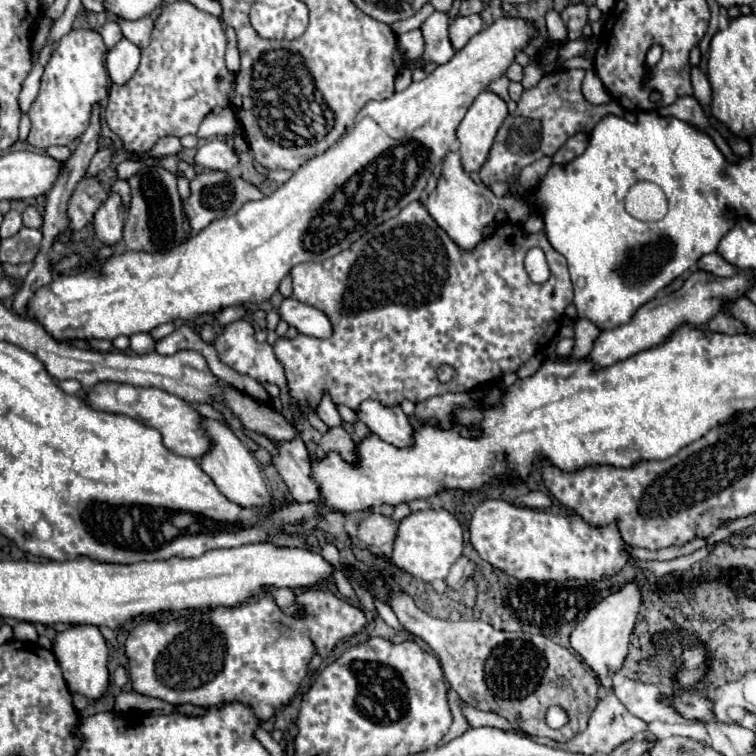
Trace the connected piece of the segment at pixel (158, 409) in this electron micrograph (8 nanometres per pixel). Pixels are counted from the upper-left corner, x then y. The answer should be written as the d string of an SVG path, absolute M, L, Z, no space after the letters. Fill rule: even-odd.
M106 381L106 383L98 383L96 387L92 387L92 391L86 395L86 401L90 407L94 407L98 411L126 415L126 417L132 417L136 421L142 421L144 425L148 425L152 429L158 429L164 445L176 455L202 459L212 445L210 437L206 435L206 431L202 427L202 415L194 407L190 407L184 399L170 395L166 391Z

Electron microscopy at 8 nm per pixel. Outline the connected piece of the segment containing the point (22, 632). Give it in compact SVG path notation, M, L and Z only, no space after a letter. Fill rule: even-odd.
M18 623L18 625L14 627L14 639L36 643L36 641L38 641L38 633L36 633L36 629L34 629L32 623Z

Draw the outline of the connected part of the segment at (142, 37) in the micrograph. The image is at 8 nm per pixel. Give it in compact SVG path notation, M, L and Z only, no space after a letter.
M118 17L118 23L124 27L124 37L128 41L138 45L140 49L148 47L150 35L152 35L152 27L154 27L152 17L144 17L144 19L138 19L138 21L128 21L128 19L120 19Z

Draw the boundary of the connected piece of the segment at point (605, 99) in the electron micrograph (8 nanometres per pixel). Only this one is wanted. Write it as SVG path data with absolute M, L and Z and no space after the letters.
M588 69L588 71L586 71L584 83L582 83L582 95L584 95L584 99L588 99L588 103L592 103L592 105L610 103L610 95L608 95L608 91L604 89L604 85L602 85L602 81L598 79L598 75L596 75L594 69Z

